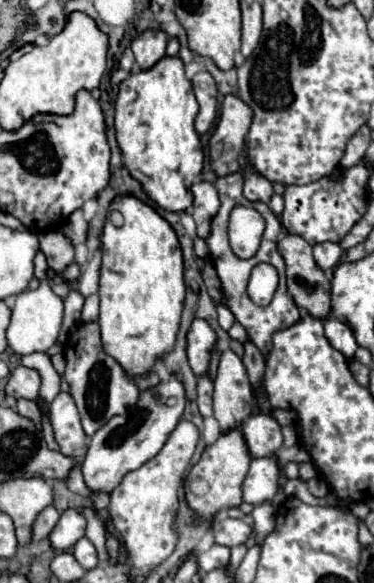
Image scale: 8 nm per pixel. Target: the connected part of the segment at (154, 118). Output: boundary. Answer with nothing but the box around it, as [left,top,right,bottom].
[115,55,205,211]

